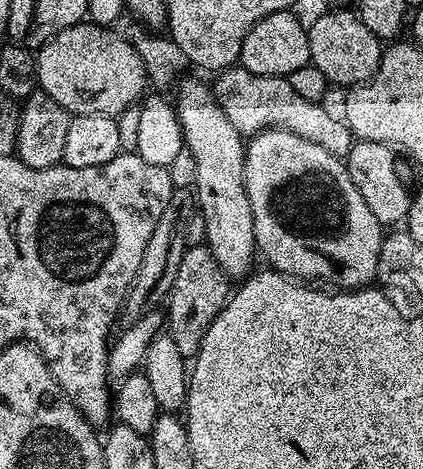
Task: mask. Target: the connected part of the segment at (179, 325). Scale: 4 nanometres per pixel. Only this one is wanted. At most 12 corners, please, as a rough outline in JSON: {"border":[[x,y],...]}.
{"border":[[190,246],[168,290],[167,332],[197,357],[231,297],[208,246]]}

